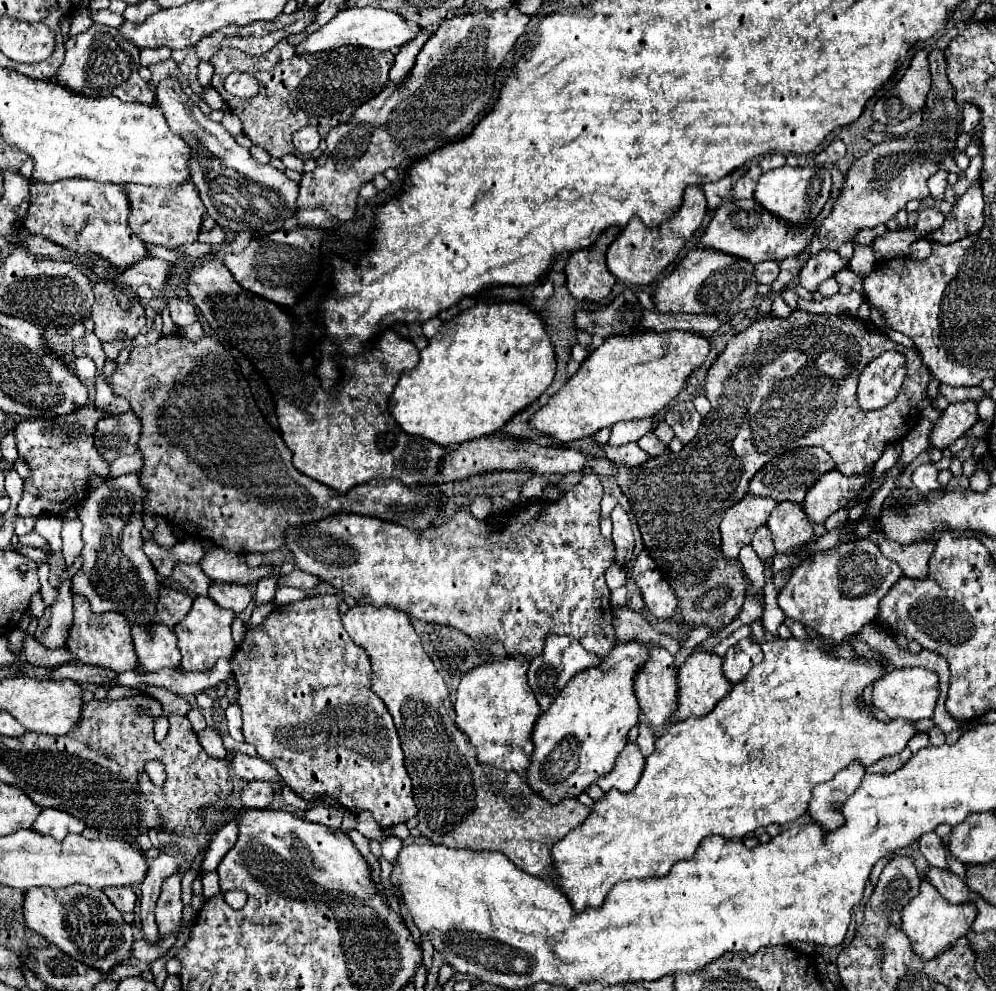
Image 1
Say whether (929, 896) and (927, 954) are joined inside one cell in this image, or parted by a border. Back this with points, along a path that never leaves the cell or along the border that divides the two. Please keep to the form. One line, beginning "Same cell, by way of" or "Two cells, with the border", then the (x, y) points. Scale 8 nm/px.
Same cell, by way of (931, 909), (927, 940)

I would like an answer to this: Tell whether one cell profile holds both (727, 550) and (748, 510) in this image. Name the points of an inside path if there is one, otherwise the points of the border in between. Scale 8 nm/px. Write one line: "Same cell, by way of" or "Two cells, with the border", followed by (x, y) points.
Same cell, by way of (739, 515)

